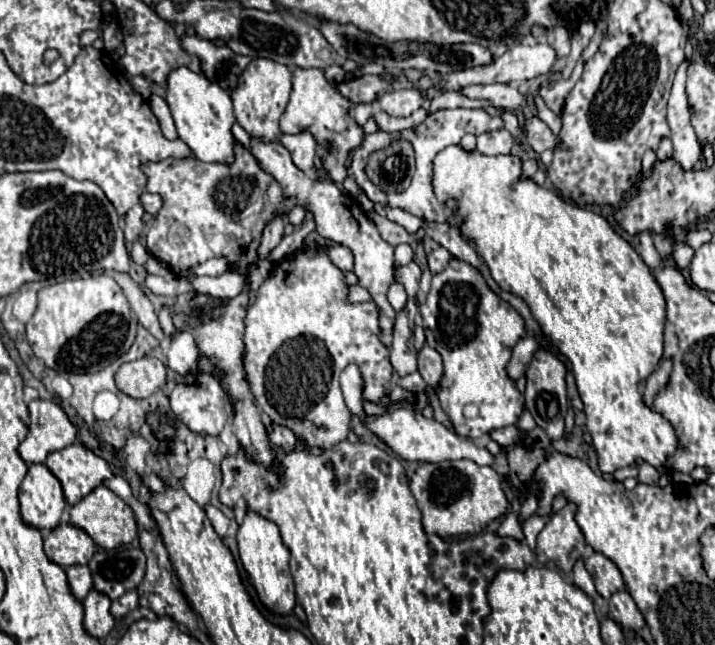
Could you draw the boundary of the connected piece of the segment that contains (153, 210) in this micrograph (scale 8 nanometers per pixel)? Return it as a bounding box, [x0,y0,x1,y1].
[140,193,162,215]

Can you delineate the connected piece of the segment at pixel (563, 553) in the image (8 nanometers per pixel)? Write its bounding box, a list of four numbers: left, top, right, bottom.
[536,503,586,573]

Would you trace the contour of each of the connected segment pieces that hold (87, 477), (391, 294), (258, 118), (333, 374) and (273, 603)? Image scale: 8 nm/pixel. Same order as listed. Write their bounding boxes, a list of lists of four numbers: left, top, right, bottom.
[[44,443,112,505],[388,281,408,311],[232,59,292,143],[242,247,392,447],[238,511,296,615]]

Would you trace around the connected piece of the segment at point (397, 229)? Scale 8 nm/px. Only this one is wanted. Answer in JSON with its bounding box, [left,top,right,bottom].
[370,213,426,247]

